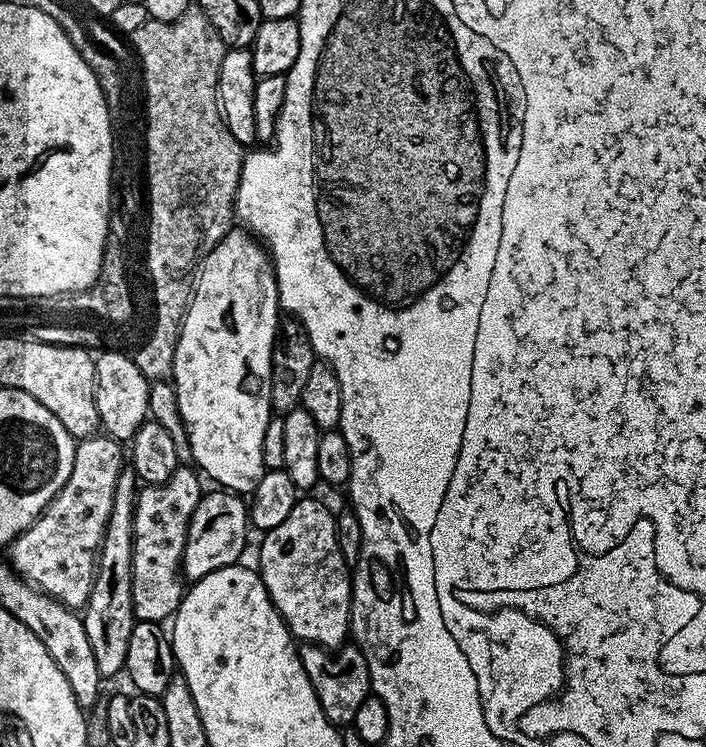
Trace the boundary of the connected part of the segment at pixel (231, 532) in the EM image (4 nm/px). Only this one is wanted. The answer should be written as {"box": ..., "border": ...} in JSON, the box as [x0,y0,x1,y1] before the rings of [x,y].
{"box":[183,490,250,581],"border":[[[227,490],[205,491],[192,515],[184,547],[183,573],[189,581],[200,580],[214,570],[237,563],[250,533],[250,508],[243,495]]]}

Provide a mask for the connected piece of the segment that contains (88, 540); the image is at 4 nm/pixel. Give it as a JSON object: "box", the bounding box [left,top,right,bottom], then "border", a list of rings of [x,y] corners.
{"box":[6,434,126,610],"border":[[[107,434],[79,441],[66,486],[44,507],[44,513],[6,548],[7,563],[21,580],[27,580],[45,596],[52,596],[73,610],[84,608],[94,586],[96,558],[114,506],[114,486],[118,486],[118,478],[126,468],[126,452],[120,448],[123,448],[121,441]]]}

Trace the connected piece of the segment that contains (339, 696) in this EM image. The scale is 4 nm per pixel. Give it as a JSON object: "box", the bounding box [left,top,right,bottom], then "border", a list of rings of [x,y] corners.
{"box":[298,643,372,726],"border":[[[301,643],[298,651],[302,666],[314,686],[314,694],[326,718],[337,726],[351,725],[354,714],[358,714],[358,709],[362,707],[362,702],[370,694],[372,686],[366,658],[359,648],[344,646],[333,654],[329,649],[320,648],[316,644]]]}

